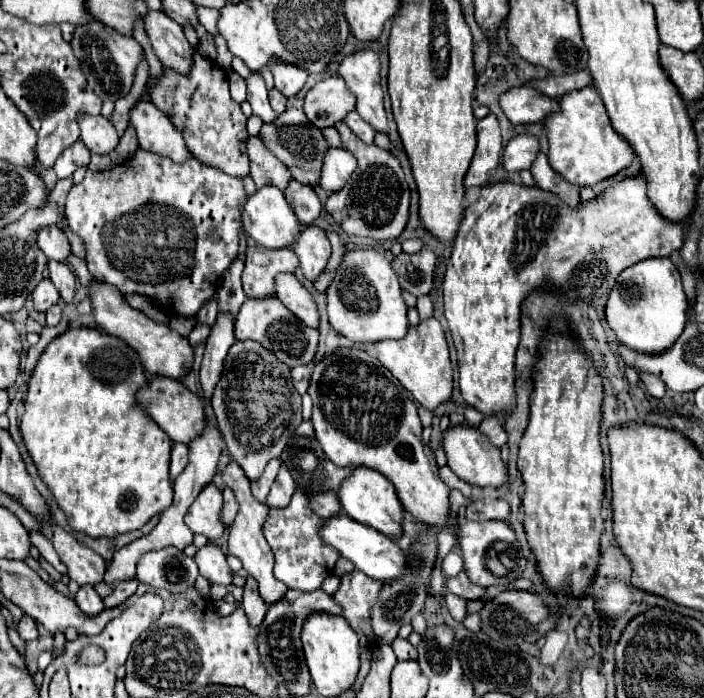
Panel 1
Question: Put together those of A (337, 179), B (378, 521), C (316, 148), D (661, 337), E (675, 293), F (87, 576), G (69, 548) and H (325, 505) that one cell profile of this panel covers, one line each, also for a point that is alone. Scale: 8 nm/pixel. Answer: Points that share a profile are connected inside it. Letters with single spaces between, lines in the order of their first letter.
A
B
C
D E
F G
H

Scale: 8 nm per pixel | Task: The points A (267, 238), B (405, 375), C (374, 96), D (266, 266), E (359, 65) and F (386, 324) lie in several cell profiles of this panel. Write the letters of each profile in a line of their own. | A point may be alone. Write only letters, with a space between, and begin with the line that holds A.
A
B
C E
D
F

